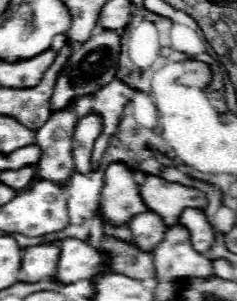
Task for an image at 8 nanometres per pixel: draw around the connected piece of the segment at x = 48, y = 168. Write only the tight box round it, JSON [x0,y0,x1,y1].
[36,94,94,185]

